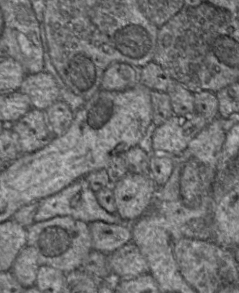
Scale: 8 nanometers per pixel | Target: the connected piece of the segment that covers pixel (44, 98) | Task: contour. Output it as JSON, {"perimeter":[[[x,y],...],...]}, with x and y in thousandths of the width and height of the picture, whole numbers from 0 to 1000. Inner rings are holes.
{"perimeter":[[[188,239],[109,253],[79,311],[121,331],[134,369],[167,375],[197,372],[251,338],[251,307],[226,263]]]}

